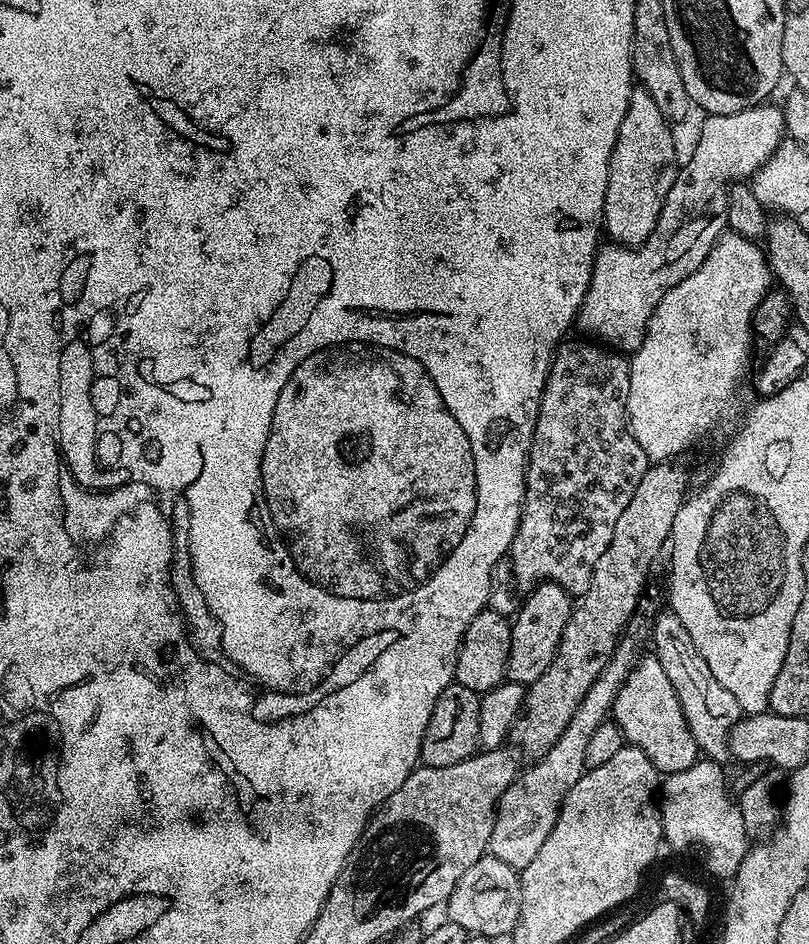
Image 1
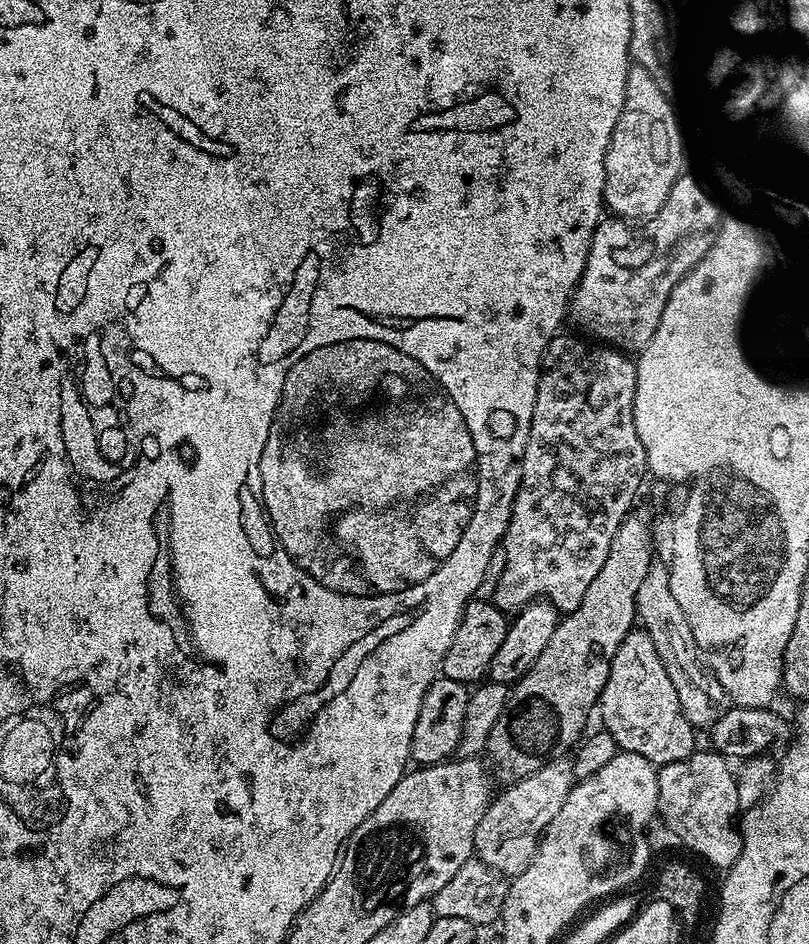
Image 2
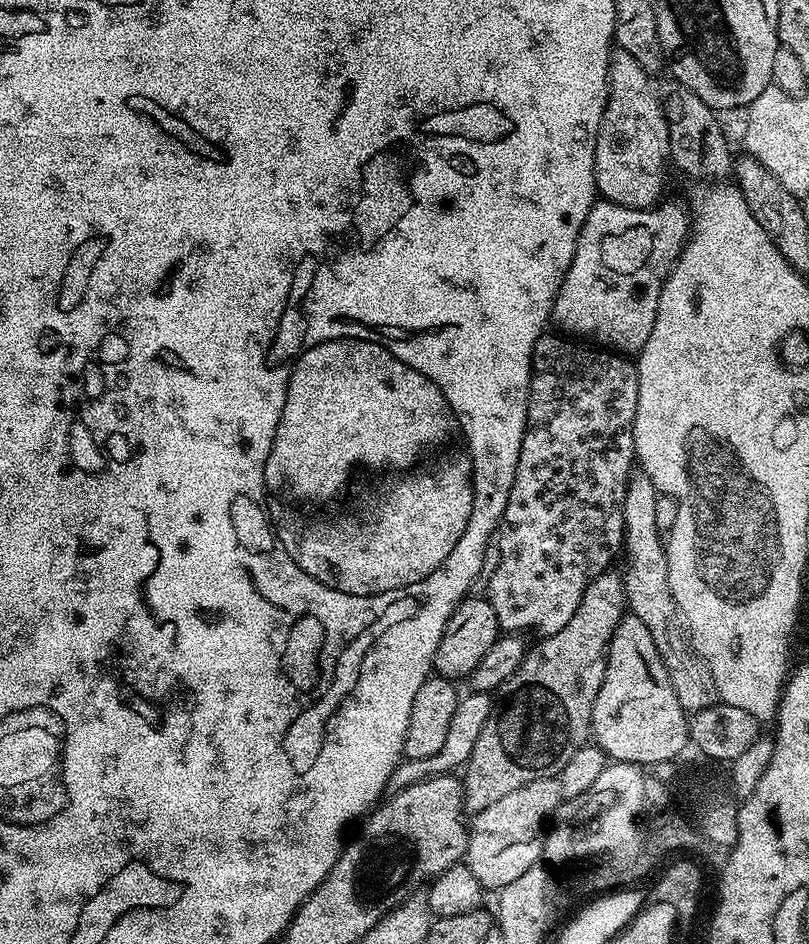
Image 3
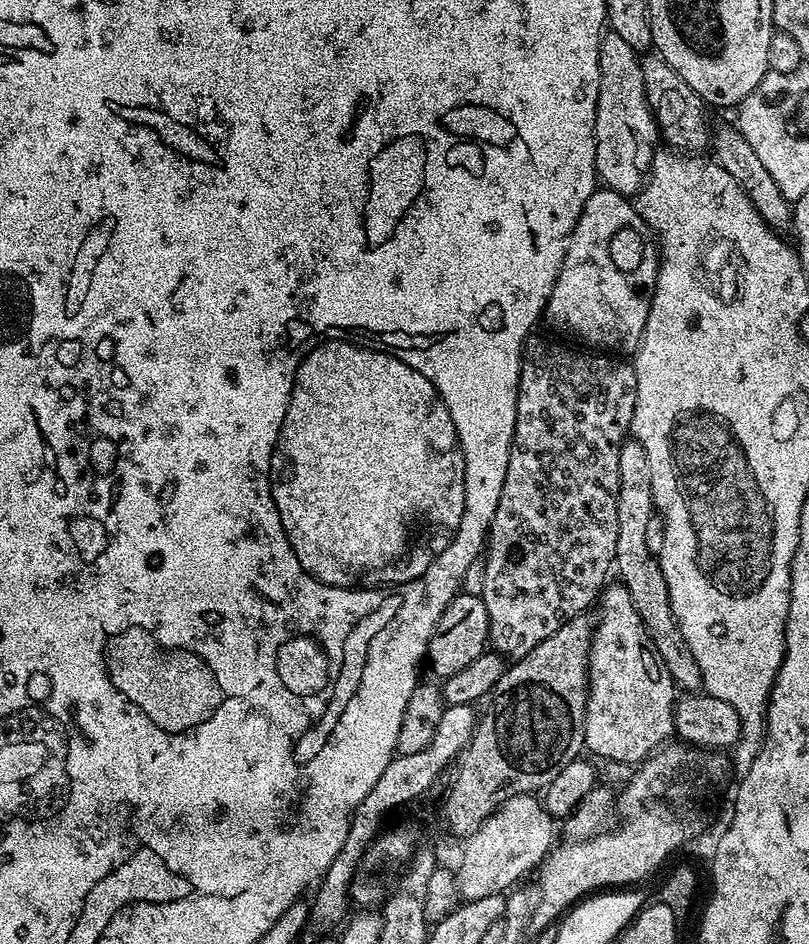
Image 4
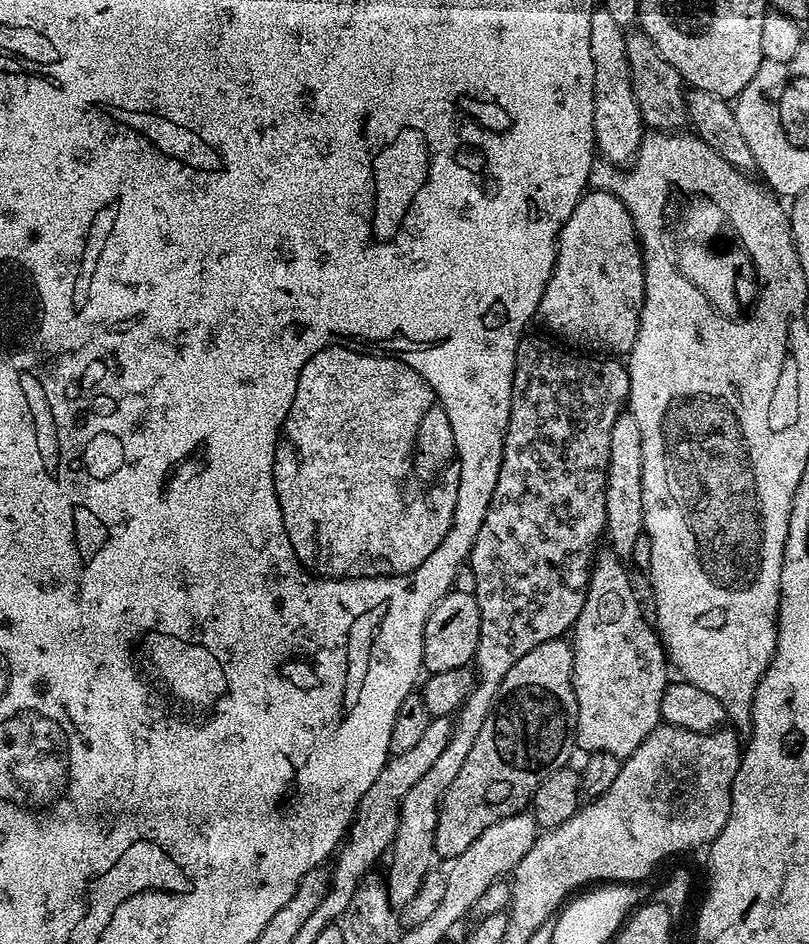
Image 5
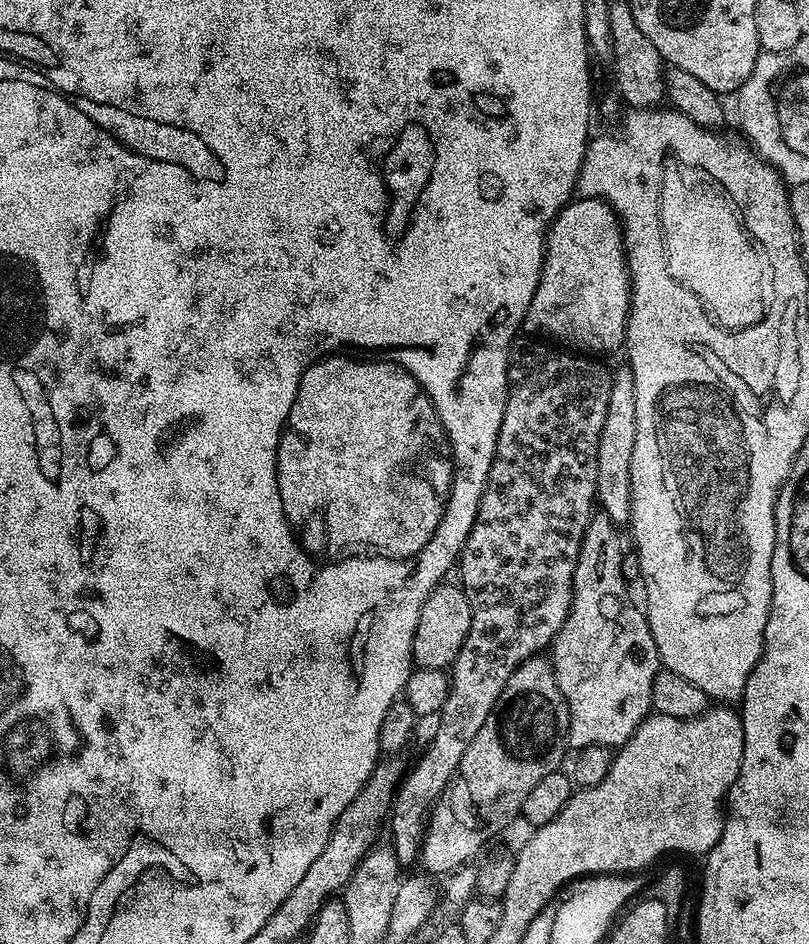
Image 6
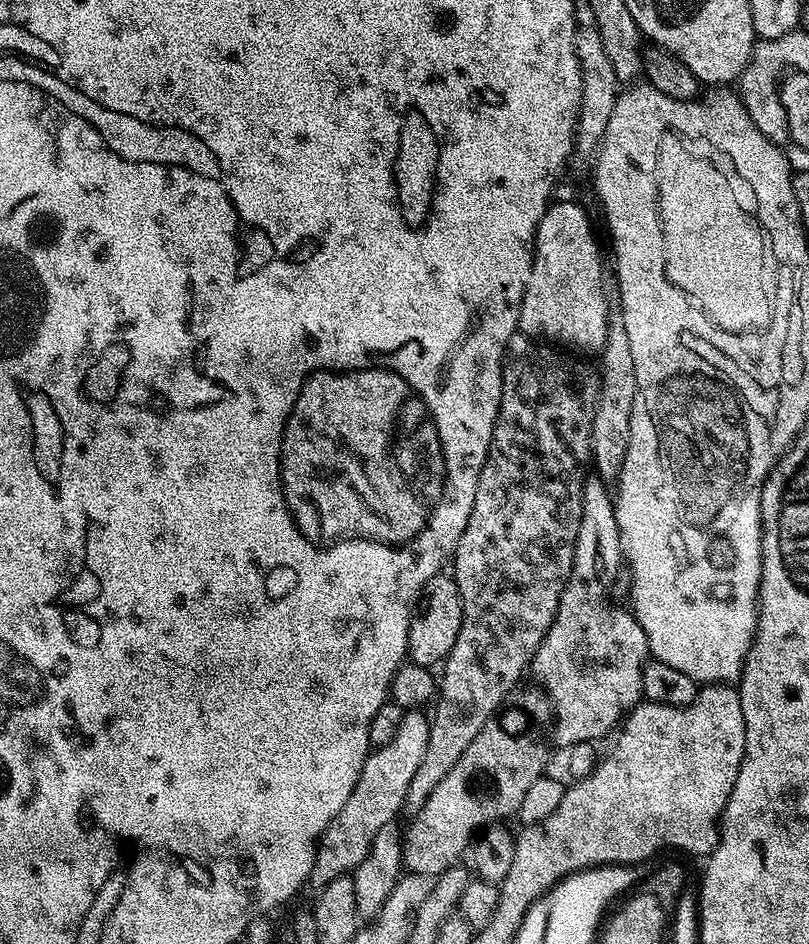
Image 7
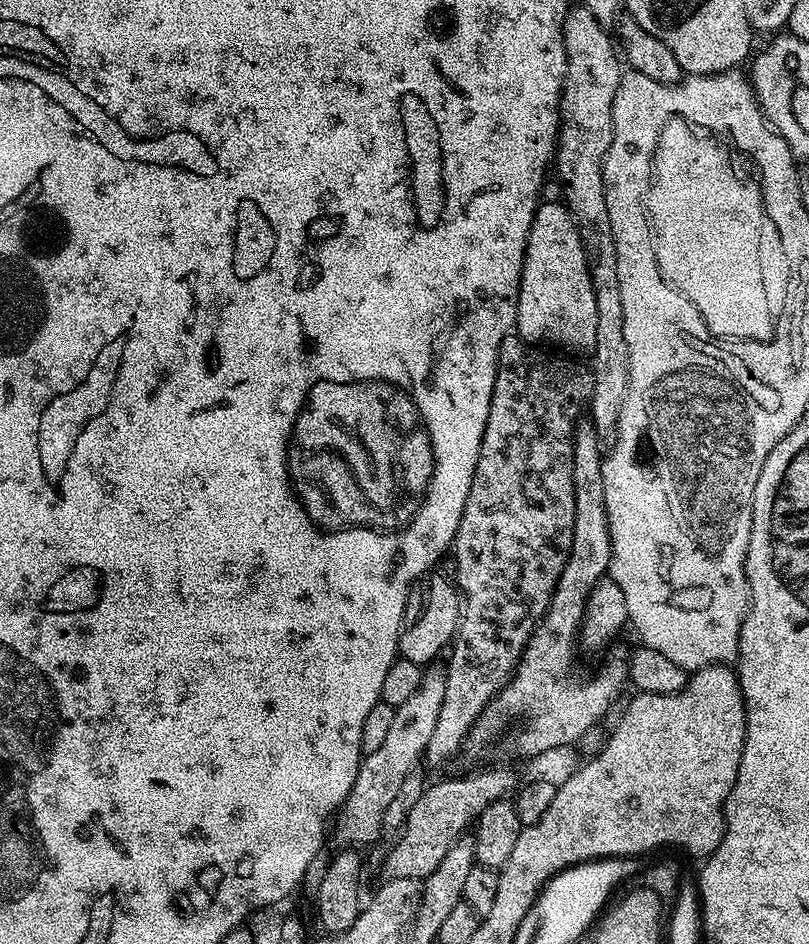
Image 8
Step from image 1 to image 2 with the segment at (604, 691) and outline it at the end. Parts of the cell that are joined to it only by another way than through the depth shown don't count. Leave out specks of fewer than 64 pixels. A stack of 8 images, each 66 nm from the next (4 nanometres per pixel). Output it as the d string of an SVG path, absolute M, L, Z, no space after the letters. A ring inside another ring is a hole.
M568 758L552 760L534 774L511 781L505 787L508 789L493 799L478 822L475 851L478 859L505 878L526 870L540 845L544 828L550 826L554 814L562 810L562 802L572 793L573 783L572 761Z

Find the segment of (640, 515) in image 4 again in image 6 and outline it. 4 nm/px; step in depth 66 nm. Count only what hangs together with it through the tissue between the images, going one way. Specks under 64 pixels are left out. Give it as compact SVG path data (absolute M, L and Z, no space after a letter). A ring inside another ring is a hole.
M621 366L612 372L612 389L606 406L606 422L602 422L602 434L598 442L598 482L596 500L603 515L609 516L618 526L624 526L632 518L632 483L630 482L630 458L634 458L636 441L636 387L632 370Z

